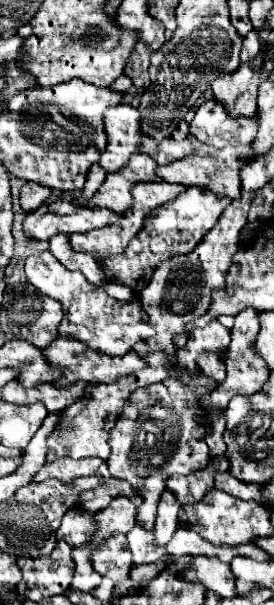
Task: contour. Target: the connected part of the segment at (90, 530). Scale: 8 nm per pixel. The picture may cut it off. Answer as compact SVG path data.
M68 511L62 517L60 529L56 531L56 539L66 541L70 547L78 547L74 545L74 541L80 541L80 545L88 543L94 535L94 523L92 523L92 515L90 513L82 513L82 511Z

